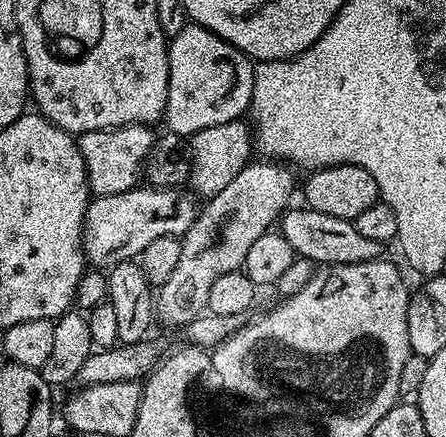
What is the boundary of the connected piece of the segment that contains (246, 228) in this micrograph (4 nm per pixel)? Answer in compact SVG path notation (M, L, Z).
M278 160L251 161L249 166L244 167L226 185L224 192L209 199L199 209L198 218L192 224L192 228L188 228L188 232L180 239L182 243L180 261L176 264L175 271L172 272L172 276L168 276L168 280L164 280L162 286L157 287L156 314L161 321L163 318L170 326L185 328L193 318L197 318L206 310L208 296L212 292L216 280L220 280L220 276L228 276L228 272L242 270L245 267L246 257L252 244L259 236L271 233L273 226L270 225L273 222L275 225L291 205L290 197L294 194L294 174L290 170L293 169L289 165Z

